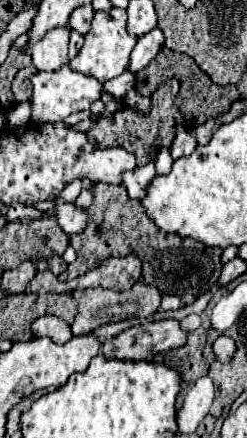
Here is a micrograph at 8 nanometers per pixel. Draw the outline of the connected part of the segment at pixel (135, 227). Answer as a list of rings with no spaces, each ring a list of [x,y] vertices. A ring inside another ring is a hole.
[[[91,185],[93,203],[87,209],[87,227],[83,233],[71,235],[69,241],[77,251],[77,259],[69,263],[69,269],[58,276],[60,281],[67,281],[87,273],[97,267],[107,257],[123,257],[135,253],[143,261],[143,279],[147,285],[157,287],[163,295],[177,295],[183,303],[193,303],[201,293],[209,291],[221,273],[221,249],[207,247],[193,239],[181,239],[177,235],[167,235],[153,225],[147,217],[141,201],[127,197],[123,185]],[[197,245],[201,247],[197,251]],[[173,249],[173,251],[171,251]]]

